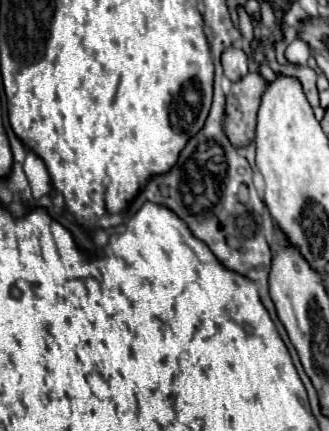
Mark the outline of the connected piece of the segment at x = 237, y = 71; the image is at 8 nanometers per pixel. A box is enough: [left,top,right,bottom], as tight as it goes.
[221,48,249,82]

